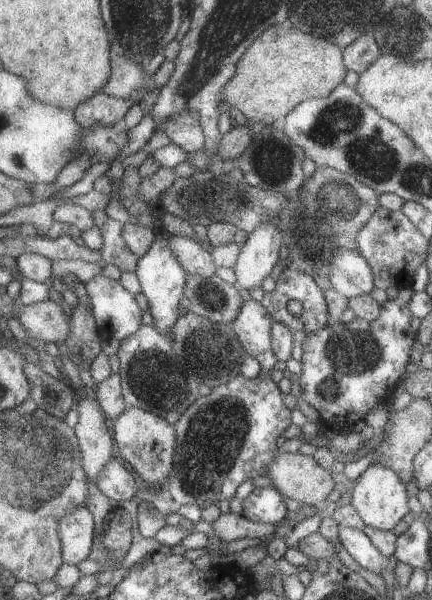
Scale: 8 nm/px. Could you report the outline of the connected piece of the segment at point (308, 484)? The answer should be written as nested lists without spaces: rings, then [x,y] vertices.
[[[279,449],[275,458],[266,466],[265,475],[282,497],[294,499],[302,505],[307,504],[313,507],[324,502],[326,495],[337,487],[332,481],[332,474],[321,468],[311,456],[299,452],[291,454],[284,452],[283,449]]]

